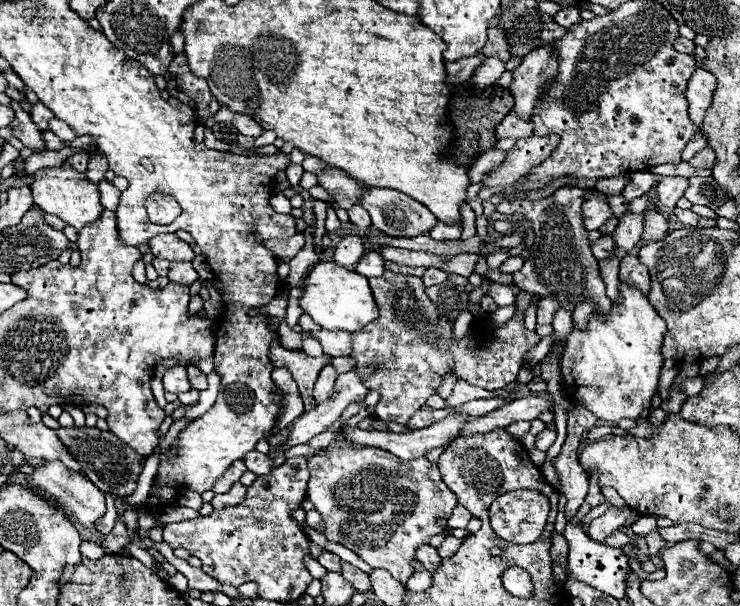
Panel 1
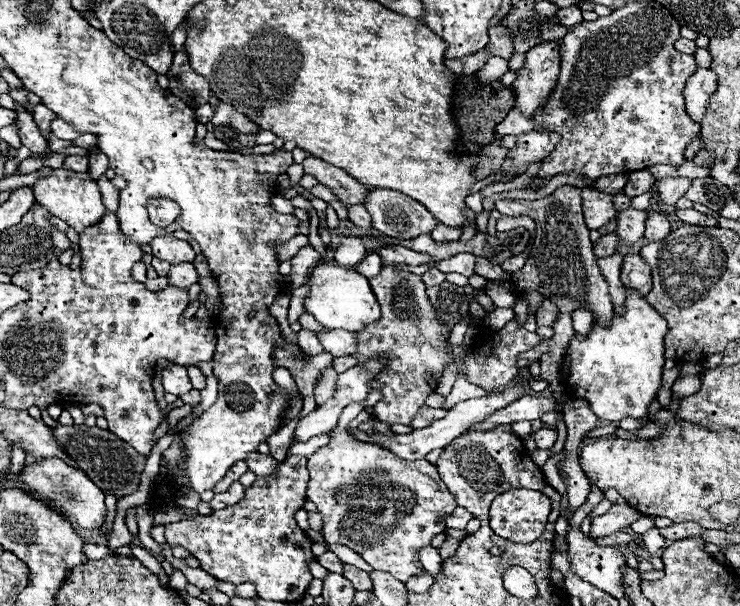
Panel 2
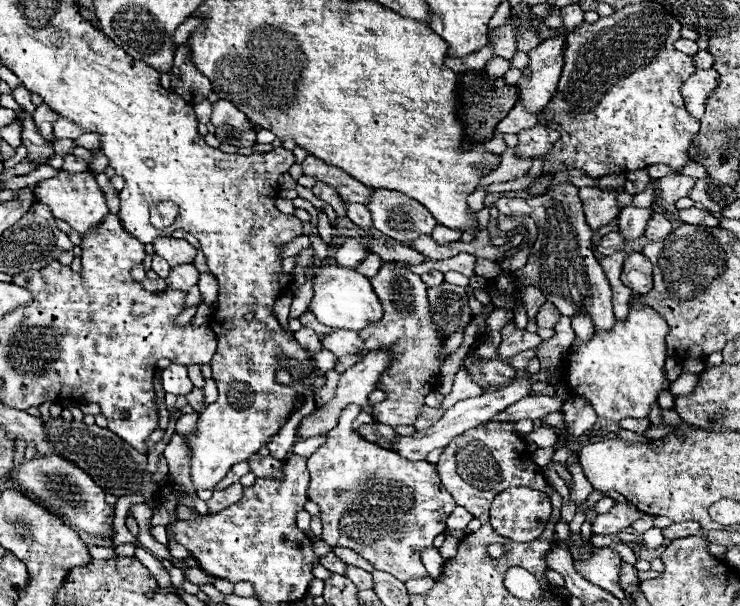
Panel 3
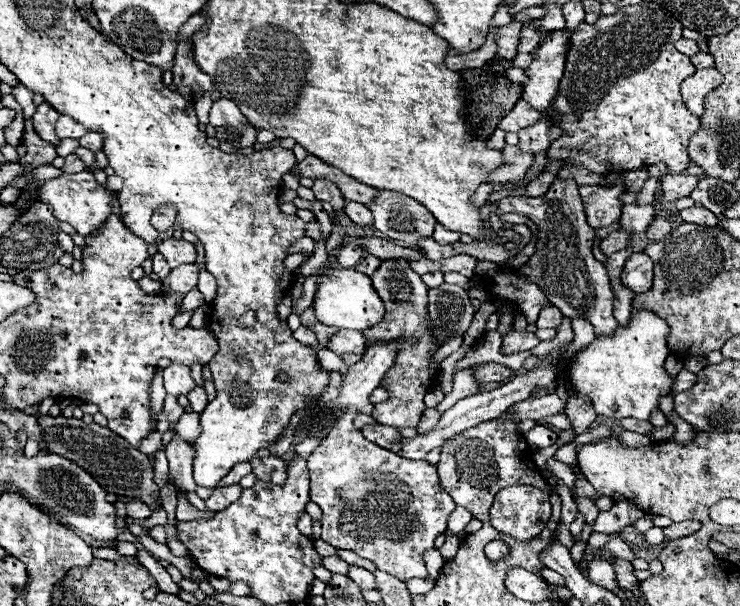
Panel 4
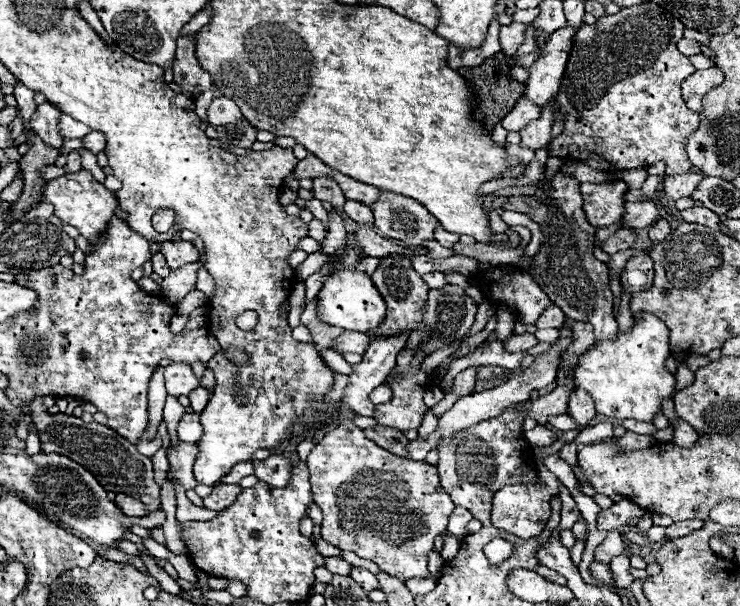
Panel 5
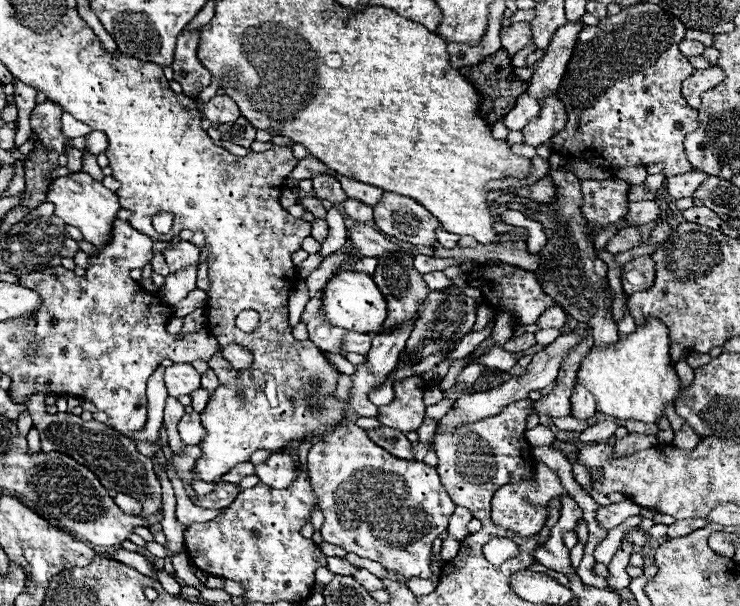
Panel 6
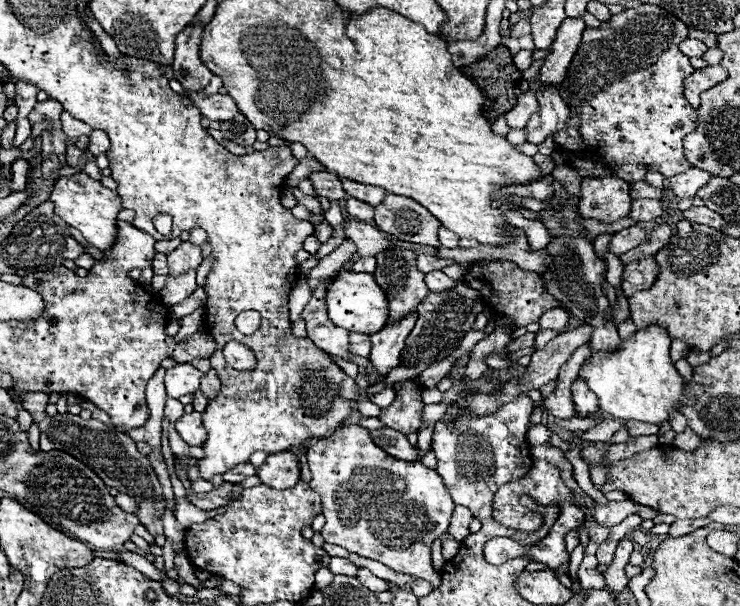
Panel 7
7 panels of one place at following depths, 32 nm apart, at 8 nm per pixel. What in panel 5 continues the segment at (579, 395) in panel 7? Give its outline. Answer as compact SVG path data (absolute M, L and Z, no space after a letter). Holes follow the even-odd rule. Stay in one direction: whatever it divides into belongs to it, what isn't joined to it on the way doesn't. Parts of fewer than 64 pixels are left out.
M574 388L572 396L570 396L568 410L570 410L570 416L572 416L578 424L582 424L582 426L588 426L588 424L594 420L594 416L596 416L592 396L590 396L586 390L580 390L580 388Z

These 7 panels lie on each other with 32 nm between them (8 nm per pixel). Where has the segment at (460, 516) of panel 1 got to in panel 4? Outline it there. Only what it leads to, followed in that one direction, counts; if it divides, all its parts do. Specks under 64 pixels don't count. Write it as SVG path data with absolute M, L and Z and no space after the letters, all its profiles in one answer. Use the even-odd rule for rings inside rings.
M456 506L456 510L450 514L448 518L448 532L452 534L462 534L466 524L472 520L472 514L466 510L466 508L460 508Z

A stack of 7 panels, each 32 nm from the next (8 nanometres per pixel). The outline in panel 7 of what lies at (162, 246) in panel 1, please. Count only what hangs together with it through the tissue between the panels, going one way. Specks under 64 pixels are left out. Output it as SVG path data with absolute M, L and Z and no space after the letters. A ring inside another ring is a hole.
M182 242L174 252L168 252L168 268L170 276L178 278L180 274L188 270L196 270L202 262L202 250L200 246L194 246L190 242Z

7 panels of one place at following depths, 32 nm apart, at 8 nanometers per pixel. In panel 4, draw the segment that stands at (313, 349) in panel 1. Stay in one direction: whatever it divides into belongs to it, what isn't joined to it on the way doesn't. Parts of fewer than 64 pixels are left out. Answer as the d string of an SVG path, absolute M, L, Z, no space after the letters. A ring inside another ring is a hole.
M300 326L300 328L296 328L294 330L294 338L298 340L298 342L302 342L302 344L308 344L308 346L312 346L312 348L318 348L316 344L316 336L314 336L314 332L312 330L308 330L306 326Z

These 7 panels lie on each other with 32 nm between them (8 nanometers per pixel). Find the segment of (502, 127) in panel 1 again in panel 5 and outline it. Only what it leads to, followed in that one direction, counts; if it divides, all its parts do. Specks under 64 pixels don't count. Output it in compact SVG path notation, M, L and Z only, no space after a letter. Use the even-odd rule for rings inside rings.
M522 96L522 98L518 98L516 106L512 108L512 112L508 116L504 116L502 126L506 130L510 130L510 132L518 132L528 122L532 122L534 118L538 118L538 114L540 114L540 108L532 100L528 100L526 96Z

